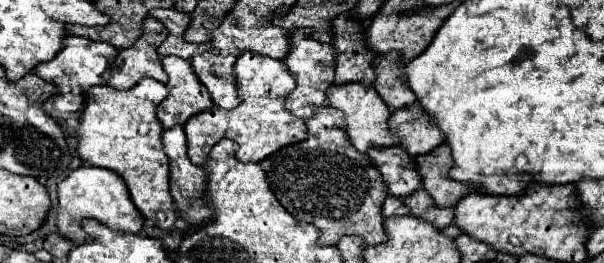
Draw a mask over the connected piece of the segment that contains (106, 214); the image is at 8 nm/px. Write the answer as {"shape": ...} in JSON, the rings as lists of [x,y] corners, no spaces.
{"shape":[[[82,166],[74,170],[64,182],[58,186],[58,198],[60,198],[60,208],[58,208],[58,228],[60,234],[74,244],[84,244],[92,242],[92,236],[82,230],[82,220],[94,218],[98,222],[104,222],[112,230],[124,230],[138,234],[144,226],[142,214],[136,210],[136,206],[130,202],[130,192],[126,190],[126,182],[118,178],[112,170],[102,170],[98,166]]]}

